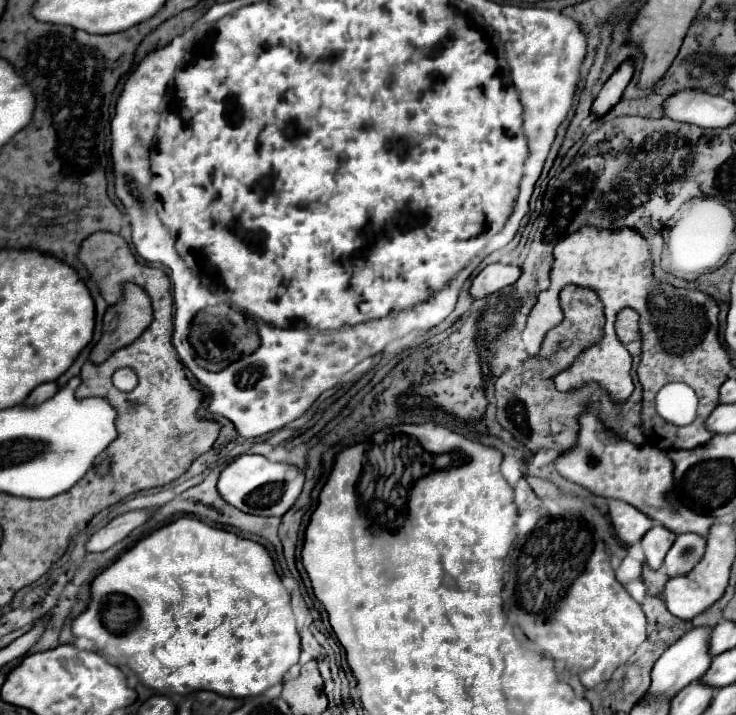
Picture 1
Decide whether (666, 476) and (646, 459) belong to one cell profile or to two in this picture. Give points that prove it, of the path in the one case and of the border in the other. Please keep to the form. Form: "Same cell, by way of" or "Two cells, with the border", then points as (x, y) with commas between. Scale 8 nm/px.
Same cell, by way of (662, 461)

